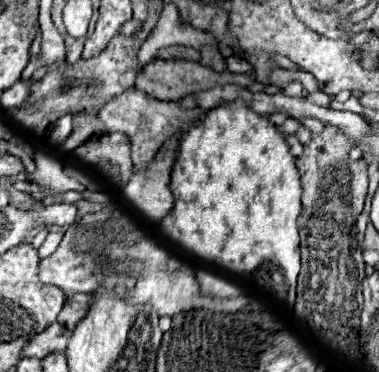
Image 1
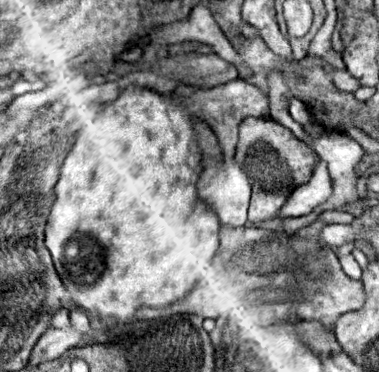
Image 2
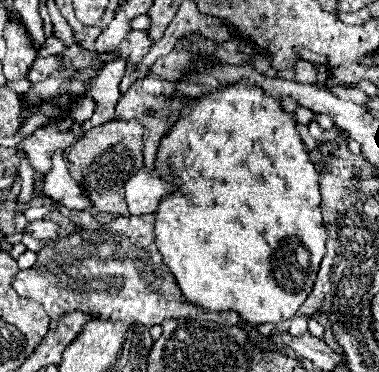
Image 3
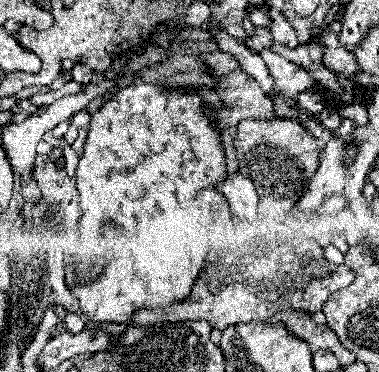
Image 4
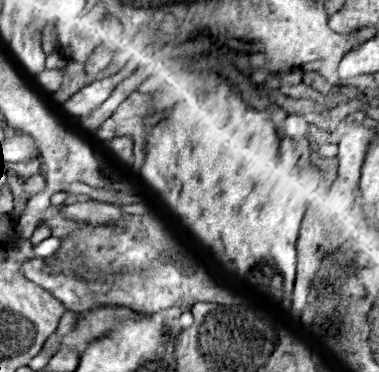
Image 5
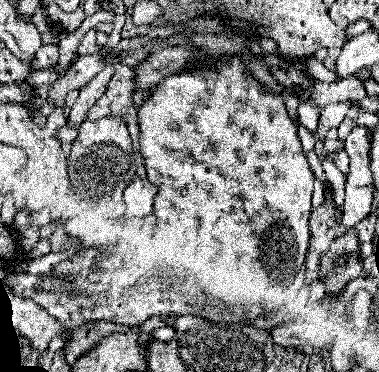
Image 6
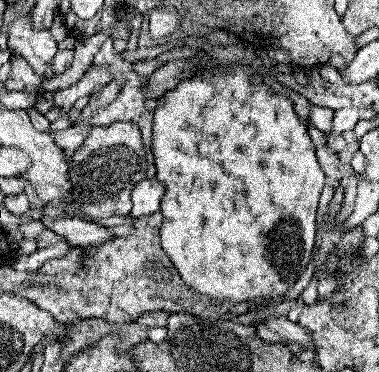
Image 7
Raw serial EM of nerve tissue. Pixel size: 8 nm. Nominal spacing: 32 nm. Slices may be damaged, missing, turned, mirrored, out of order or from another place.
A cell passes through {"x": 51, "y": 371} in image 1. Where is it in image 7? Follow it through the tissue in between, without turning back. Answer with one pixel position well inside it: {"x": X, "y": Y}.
{"x": 53, "y": 366}

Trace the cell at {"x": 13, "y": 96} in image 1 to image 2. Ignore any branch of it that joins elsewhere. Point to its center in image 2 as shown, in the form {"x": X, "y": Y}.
{"x": 341, "y": 78}

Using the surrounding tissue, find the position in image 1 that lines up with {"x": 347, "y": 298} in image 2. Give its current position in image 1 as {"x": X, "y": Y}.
{"x": 53, "y": 272}

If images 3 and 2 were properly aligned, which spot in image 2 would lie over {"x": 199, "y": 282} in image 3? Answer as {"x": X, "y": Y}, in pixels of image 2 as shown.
{"x": 174, "y": 278}

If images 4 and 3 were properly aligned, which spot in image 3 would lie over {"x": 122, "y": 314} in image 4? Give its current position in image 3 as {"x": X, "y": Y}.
{"x": 254, "y": 314}

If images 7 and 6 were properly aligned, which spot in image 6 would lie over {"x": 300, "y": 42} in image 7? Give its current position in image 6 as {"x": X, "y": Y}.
{"x": 290, "y": 32}

